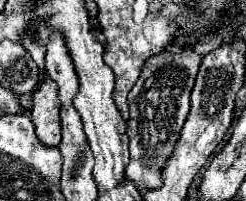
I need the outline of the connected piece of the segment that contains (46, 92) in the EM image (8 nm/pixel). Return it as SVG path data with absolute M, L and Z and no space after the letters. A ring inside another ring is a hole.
M43 72L41 82L33 92L31 120L35 124L37 138L47 146L57 146L61 140L59 108L61 108L61 102L57 98L57 84L51 80L47 72Z

